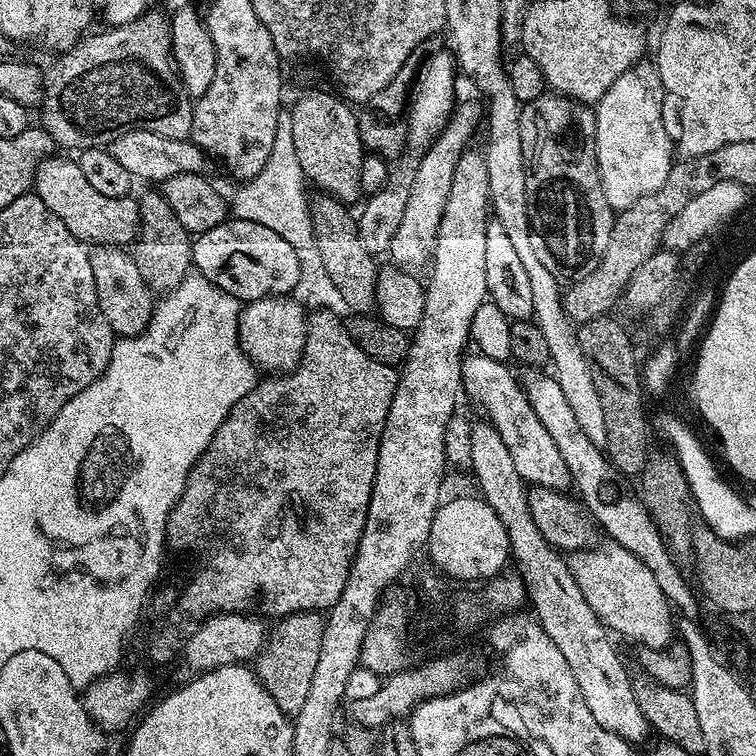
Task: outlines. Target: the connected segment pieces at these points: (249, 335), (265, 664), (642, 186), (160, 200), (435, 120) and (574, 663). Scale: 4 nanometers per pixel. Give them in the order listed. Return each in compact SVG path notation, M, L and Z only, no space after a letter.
M291 295L267 296L264 300L253 300L243 305L240 314L240 348L252 359L257 369L264 374L283 374L294 371L304 353L304 343L308 333L306 309Z
M319 611L295 612L275 621L276 629L271 629L266 645L256 655L254 671L257 678L266 686L268 693L289 718L295 718L310 695L310 682L314 679L314 670L318 667L318 654L322 650L322 634L325 617Z
M641 61L632 70L622 74L603 98L596 102L596 157L598 158L600 180L604 193L615 211L621 212L658 190L672 169L674 163L674 141L668 132L666 121L666 97L661 76L655 65Z
M148 192L139 197L140 230L138 233L138 259L142 278L156 294L167 294L174 291L190 274L192 268L193 237L178 222L174 210L170 210L170 202L159 192Z
M451 51L436 52L420 68L410 84L410 99L406 119L408 122L408 142L406 151L391 165L386 182L376 192L363 201L364 209L358 212L360 237L366 250L373 254L387 253L402 223L406 202L410 199L410 190L414 184L415 172L419 168L423 153L435 142L449 117L458 104L456 98L456 76L458 63Z
M488 422L477 423L472 430L470 440L472 462L470 472L476 475L476 480L480 483L479 495L498 514L502 526L506 526L508 535L508 547L511 559L520 566L519 575L523 578L527 587L527 599L532 606L536 623L542 626L542 630L562 650L562 658L566 658L570 670L574 670L574 680L578 682L578 688L582 690L582 698L586 698L586 706L590 706L590 714L598 721L598 726L618 734L623 740L629 740L631 744L643 745L643 740L650 733L650 725L646 714L642 712L642 706L638 704L634 696L633 673L628 673L628 668L624 665L624 660L620 657L620 652L616 649L616 644L611 640L609 629L604 627L604 623L596 617L594 610L590 610L590 602L586 602L582 590L579 589L578 582L569 568L569 561L552 544L542 536L540 530L534 524L534 514L531 512L528 501L528 488L526 481L521 478L514 468L514 461L507 450L505 442L498 430Z

